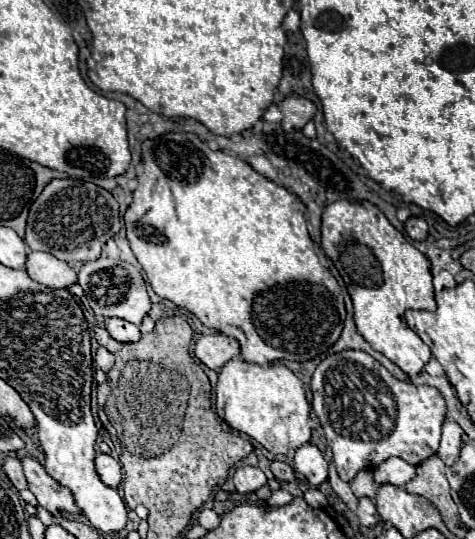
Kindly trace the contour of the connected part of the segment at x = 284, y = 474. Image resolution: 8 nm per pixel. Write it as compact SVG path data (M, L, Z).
M274 460L274 462L270 464L270 470L272 470L272 474L274 474L278 480L284 480L284 482L294 482L294 480L296 480L296 472L294 472L292 466L286 464L286 462Z

